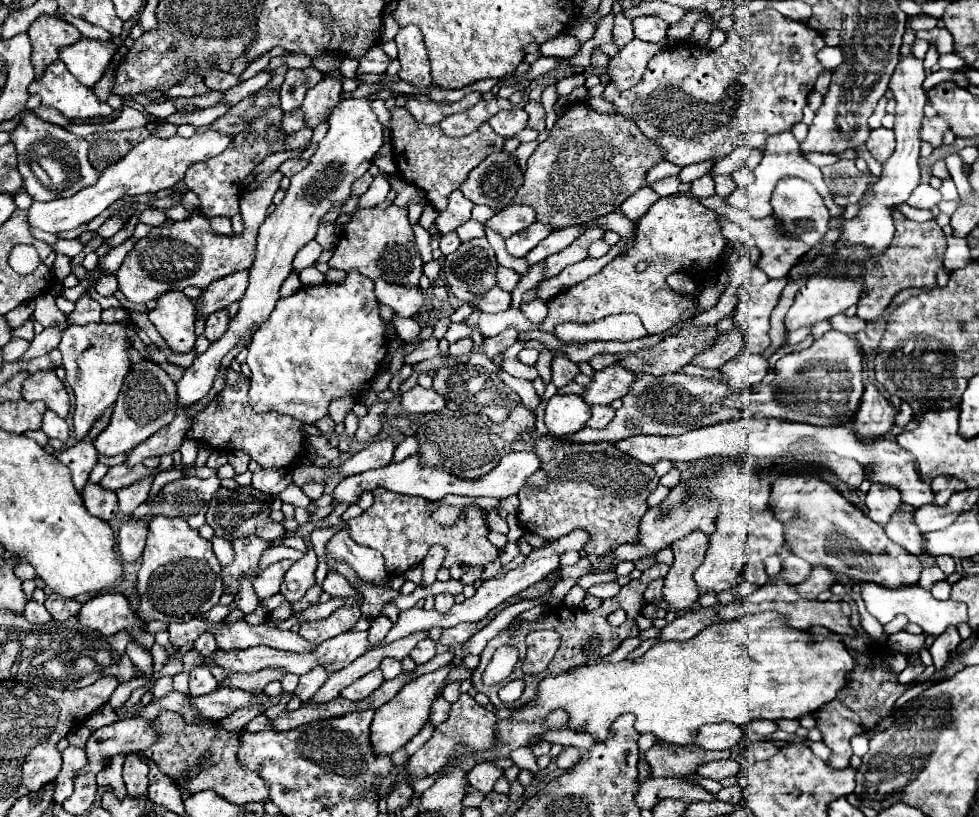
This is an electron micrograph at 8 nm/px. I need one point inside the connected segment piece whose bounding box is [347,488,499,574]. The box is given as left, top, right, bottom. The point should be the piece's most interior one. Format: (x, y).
(400, 527)

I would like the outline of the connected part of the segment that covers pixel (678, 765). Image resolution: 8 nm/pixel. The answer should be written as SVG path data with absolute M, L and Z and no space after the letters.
M655 742L653 748L645 752L645 760L651 766L651 776L653 778L671 778L671 776L691 776L697 772L697 766L711 762L711 760L721 760L729 758L729 750L721 752L707 752L697 746L681 746L677 752L669 752L665 748L665 742Z

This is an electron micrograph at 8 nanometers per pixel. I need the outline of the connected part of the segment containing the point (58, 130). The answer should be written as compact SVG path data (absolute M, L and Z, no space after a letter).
M25 114L23 122L11 132L11 142L17 148L23 186L33 200L47 202L57 198L69 198L83 186L95 184L99 178L99 172L87 160L89 144L85 138L79 138L65 128L49 124L33 114Z

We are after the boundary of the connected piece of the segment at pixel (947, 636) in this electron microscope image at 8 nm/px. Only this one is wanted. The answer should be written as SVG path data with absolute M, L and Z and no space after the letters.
M947 628L939 638L935 638L933 646L931 646L931 656L935 666L943 666L945 660L949 658L949 654L961 644L961 636L957 632L957 628Z

